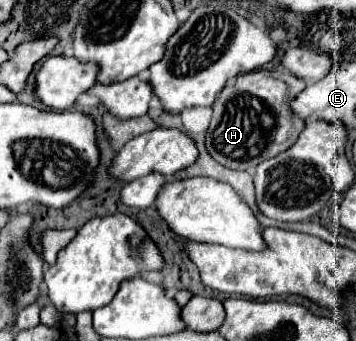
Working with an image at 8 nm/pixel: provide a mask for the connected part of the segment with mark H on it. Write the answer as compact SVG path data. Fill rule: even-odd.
M252 71L252 73L244 73L238 75L234 79L234 83L226 85L222 89L222 93L218 95L216 103L214 103L214 115L212 115L212 123L206 131L206 149L208 153L220 161L220 165L228 167L228 169L238 169L238 171L250 171L254 167L258 167L264 159L276 157L276 153L286 151L290 145L294 145L294 141L298 139L300 131L304 129L306 121L302 117L298 117L290 103L294 101L294 97L306 87L306 81L288 73L288 71Z

